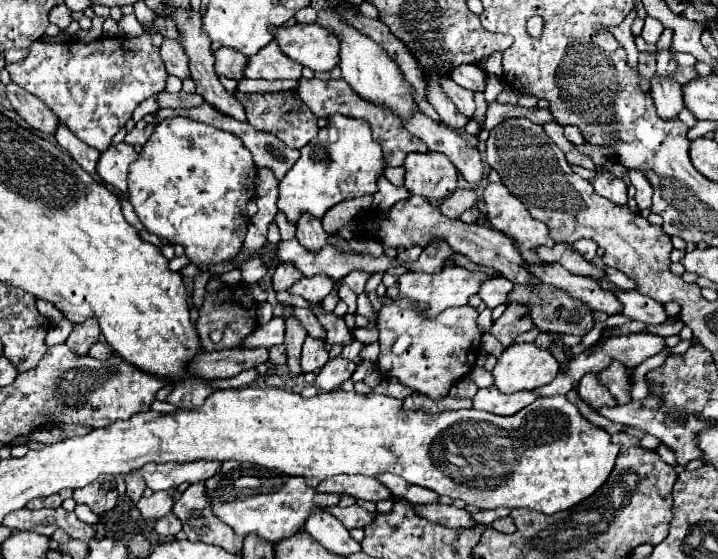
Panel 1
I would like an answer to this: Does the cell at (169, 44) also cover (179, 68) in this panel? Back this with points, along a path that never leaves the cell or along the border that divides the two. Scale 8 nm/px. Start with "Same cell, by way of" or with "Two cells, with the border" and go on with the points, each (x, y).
Same cell, by way of (180, 68)

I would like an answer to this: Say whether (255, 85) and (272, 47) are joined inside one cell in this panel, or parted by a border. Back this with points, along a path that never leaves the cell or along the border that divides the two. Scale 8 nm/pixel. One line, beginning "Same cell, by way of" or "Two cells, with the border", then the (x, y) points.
Two cells, with the border (244, 77), (250, 79), (267, 80), (297, 80)

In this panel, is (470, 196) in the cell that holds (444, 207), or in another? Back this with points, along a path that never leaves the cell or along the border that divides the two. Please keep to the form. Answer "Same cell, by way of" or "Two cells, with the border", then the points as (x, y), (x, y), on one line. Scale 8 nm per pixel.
Same cell, by way of (456, 203)

